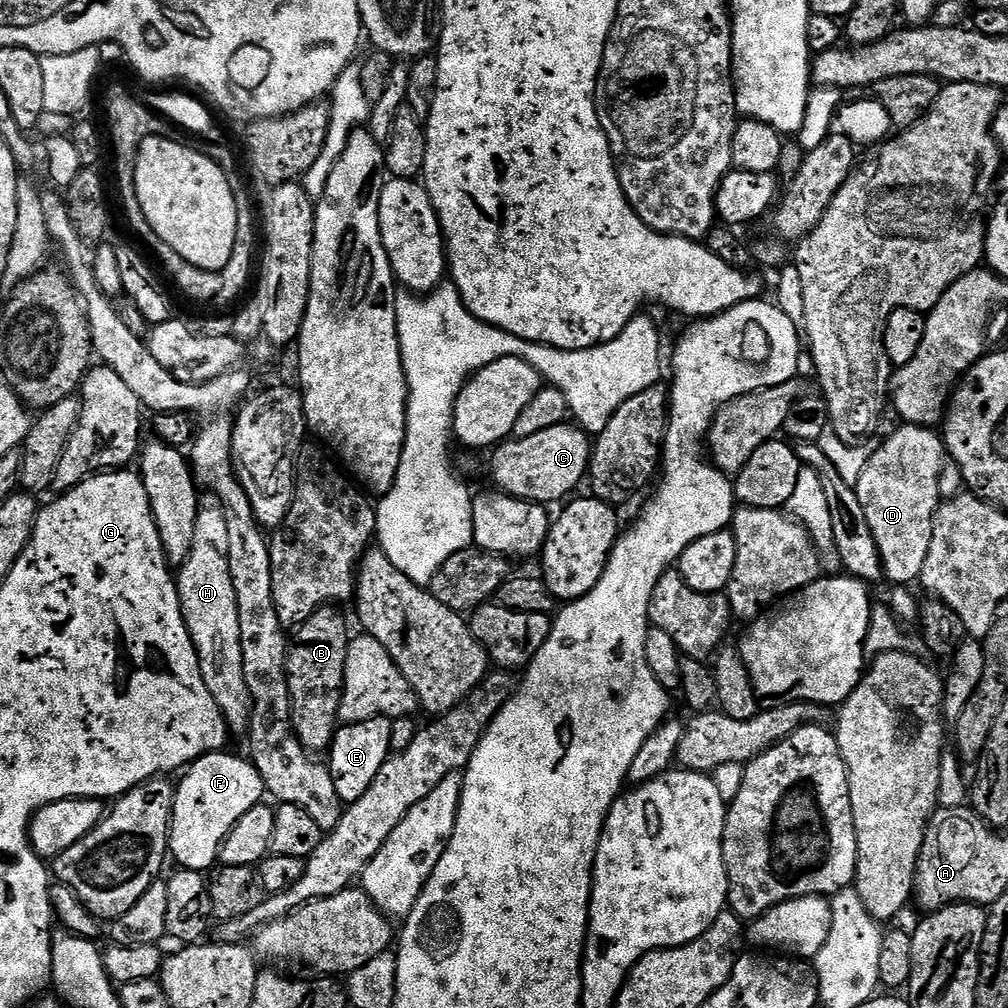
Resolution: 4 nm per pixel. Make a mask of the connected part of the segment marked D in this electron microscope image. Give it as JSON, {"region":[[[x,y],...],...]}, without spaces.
{"region":[[[904,424],[875,449],[855,486],[884,563],[885,577],[892,579],[893,585],[908,586],[911,580],[919,581],[922,566],[926,566],[936,509],[942,503],[939,482],[945,463],[946,449],[939,431]]]}

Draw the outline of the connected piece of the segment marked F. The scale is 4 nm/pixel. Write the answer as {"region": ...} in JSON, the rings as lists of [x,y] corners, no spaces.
{"region":[[[228,750],[204,753],[188,765],[180,778],[180,784],[178,780],[175,785],[176,797],[172,799],[168,851],[181,869],[207,873],[219,861],[220,847],[234,822],[265,799],[266,789],[251,759],[231,756]]]}

